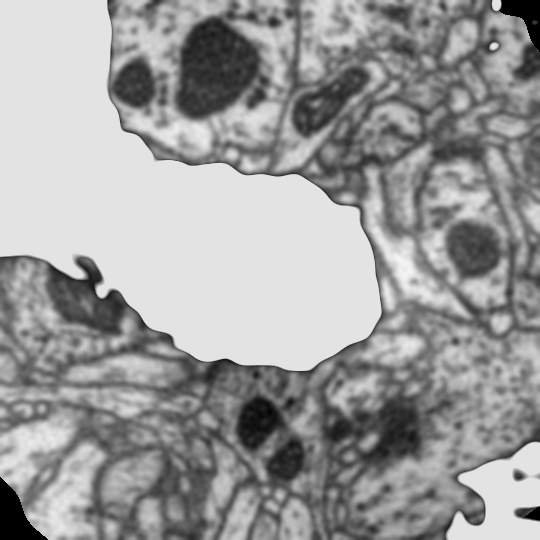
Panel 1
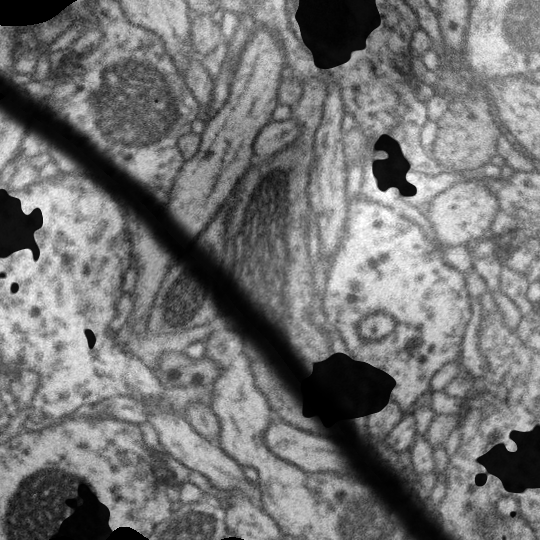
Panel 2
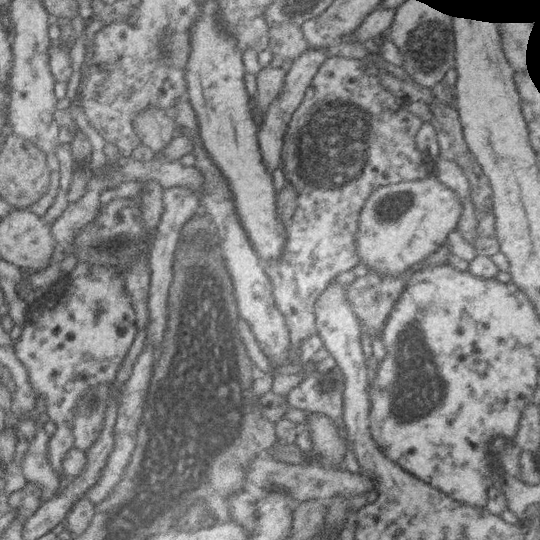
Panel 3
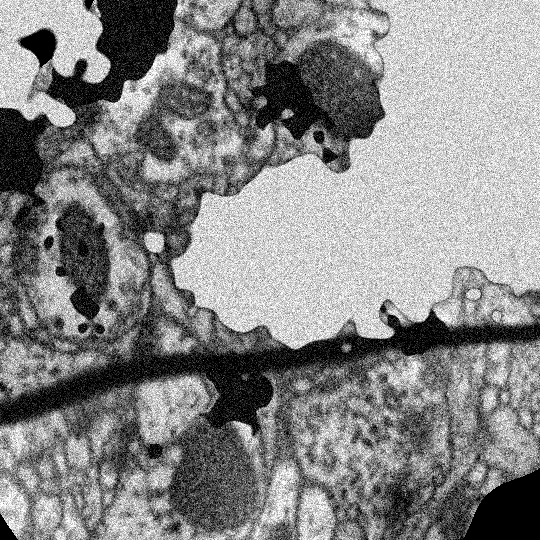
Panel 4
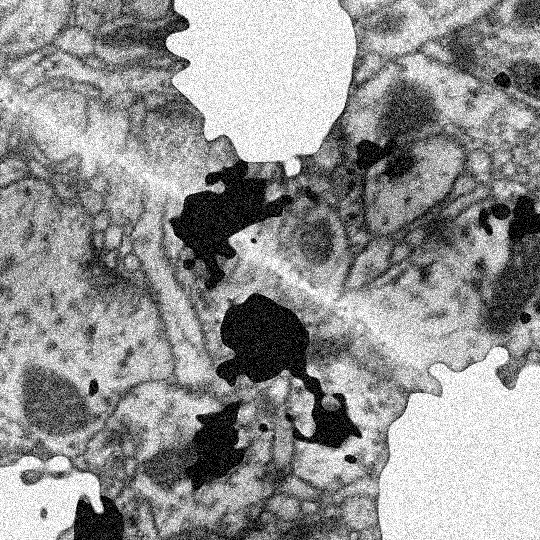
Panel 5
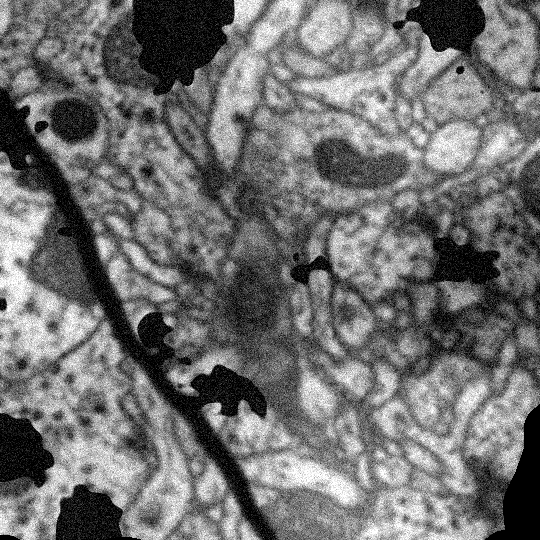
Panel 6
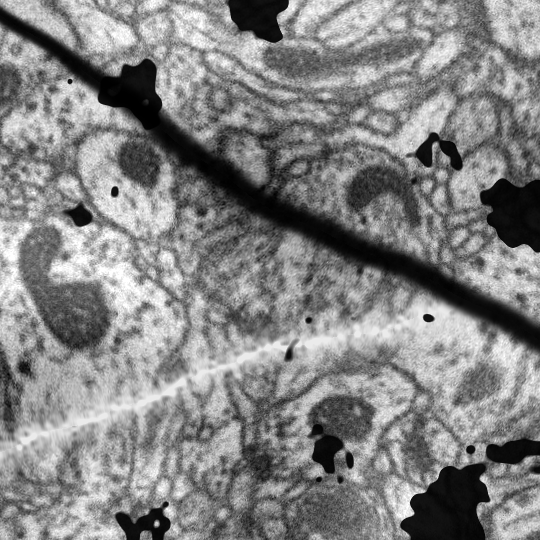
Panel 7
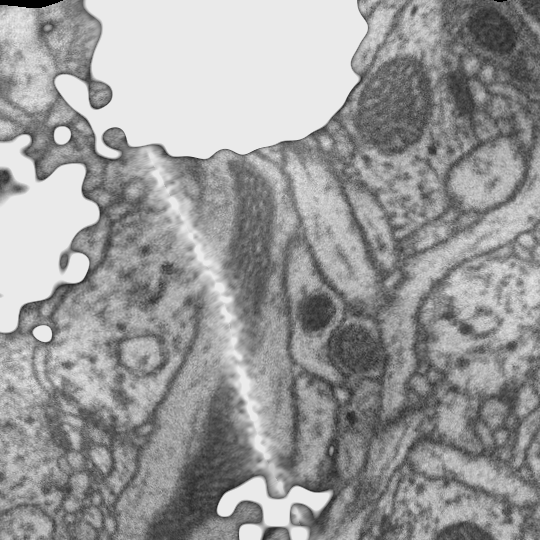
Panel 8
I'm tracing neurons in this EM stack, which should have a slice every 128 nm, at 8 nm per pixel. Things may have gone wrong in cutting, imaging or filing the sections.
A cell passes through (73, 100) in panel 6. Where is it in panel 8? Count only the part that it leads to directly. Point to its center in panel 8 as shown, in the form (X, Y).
(489, 178)

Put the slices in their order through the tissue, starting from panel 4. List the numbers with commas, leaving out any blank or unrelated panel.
4, 5, 7, 1, 6, 3, 2, 8

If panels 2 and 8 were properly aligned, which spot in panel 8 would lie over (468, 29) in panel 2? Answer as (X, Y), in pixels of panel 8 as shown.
(52, 59)

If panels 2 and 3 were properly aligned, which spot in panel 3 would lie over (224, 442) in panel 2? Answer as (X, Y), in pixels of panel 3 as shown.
(290, 529)

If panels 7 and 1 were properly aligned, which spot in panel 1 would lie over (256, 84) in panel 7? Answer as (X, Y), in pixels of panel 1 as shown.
(110, 407)

